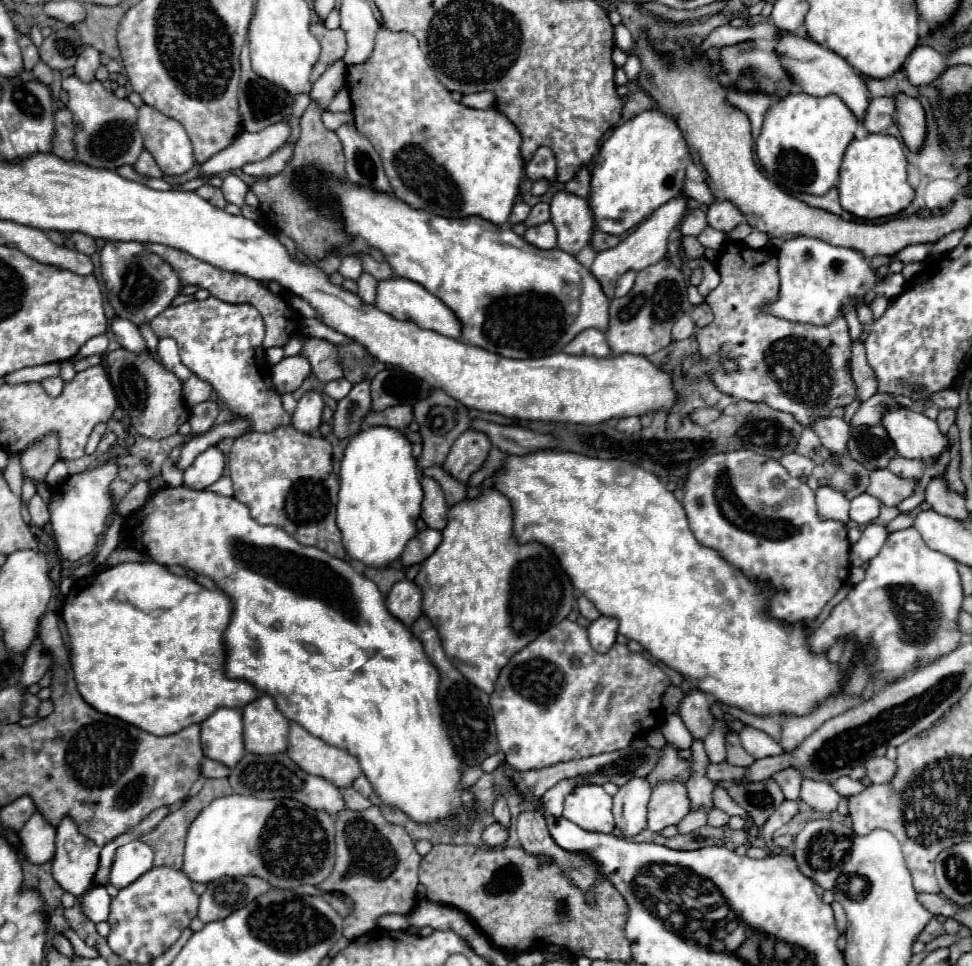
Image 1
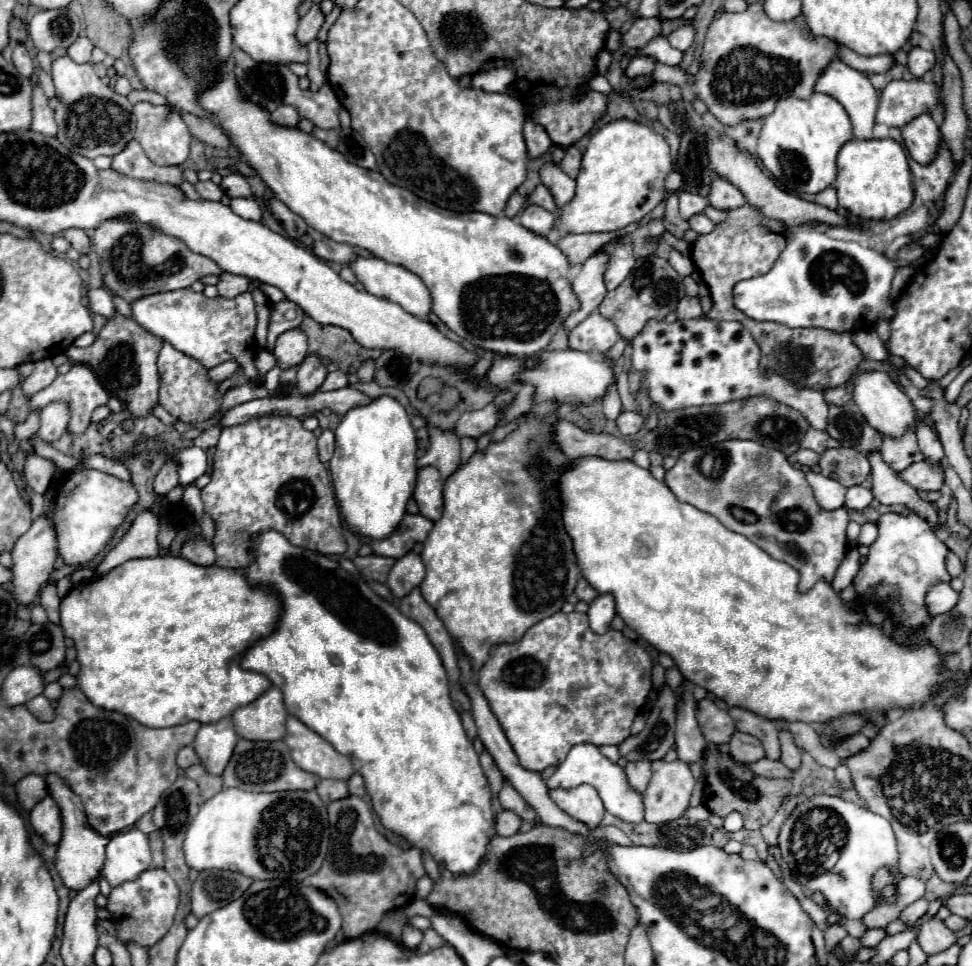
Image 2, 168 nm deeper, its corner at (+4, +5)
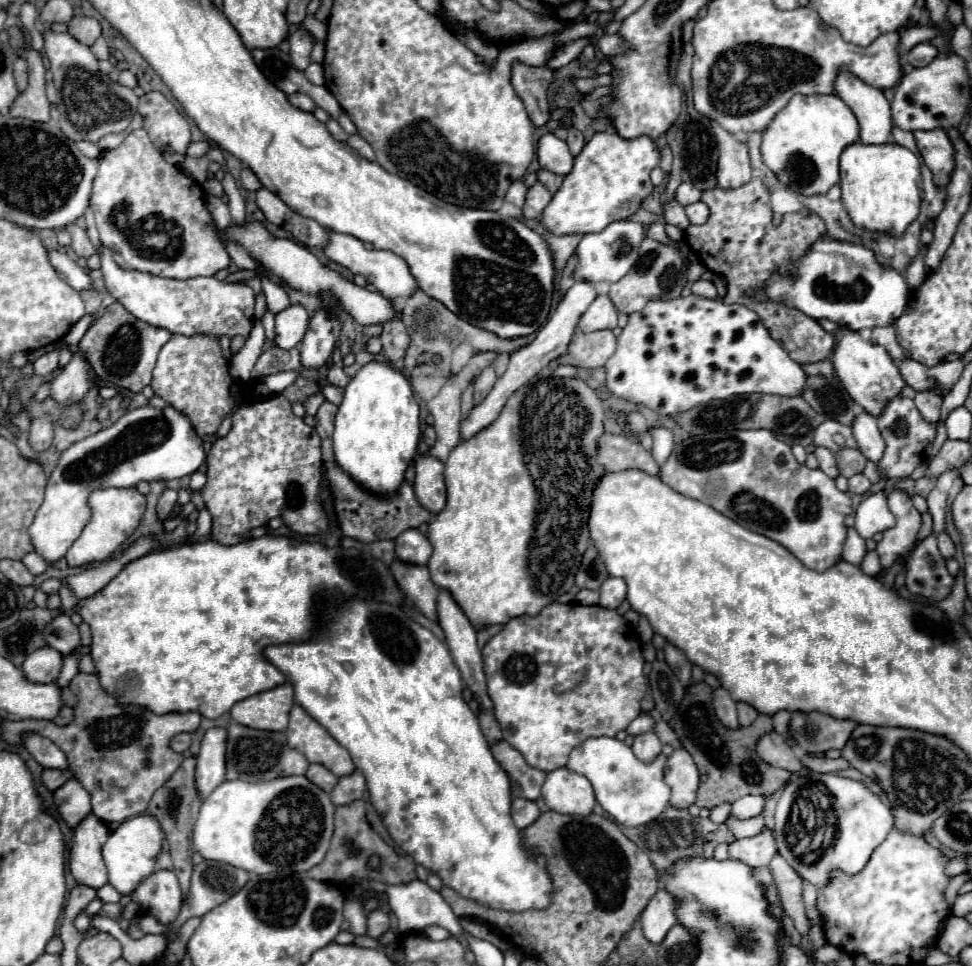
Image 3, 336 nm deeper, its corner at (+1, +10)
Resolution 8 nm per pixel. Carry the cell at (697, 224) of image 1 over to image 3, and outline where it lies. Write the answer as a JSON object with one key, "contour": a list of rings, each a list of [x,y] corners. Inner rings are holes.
{"contour":[[[683,182],[683,184],[677,188],[675,196],[677,196],[677,200],[679,200],[683,206],[687,206],[687,204],[693,204],[693,202],[699,202],[699,200],[701,200],[701,190],[697,190],[697,188],[695,188],[693,184],[689,184],[689,182]]]}

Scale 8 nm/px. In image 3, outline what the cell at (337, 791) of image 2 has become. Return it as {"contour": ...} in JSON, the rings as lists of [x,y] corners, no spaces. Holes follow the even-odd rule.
{"contour":[[[309,764],[305,776],[307,776],[313,784],[317,784],[319,788],[323,788],[325,792],[331,792],[331,788],[335,786],[335,780],[339,780],[339,778],[333,776],[327,768],[323,768],[321,764]]]}

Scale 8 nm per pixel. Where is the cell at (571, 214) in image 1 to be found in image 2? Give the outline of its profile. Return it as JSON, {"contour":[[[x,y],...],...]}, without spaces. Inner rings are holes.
{"contour":[[[548,163],[542,167],[540,171],[542,183],[546,185],[546,189],[554,195],[554,201],[558,205],[558,209],[562,209],[564,205],[568,205],[574,199],[576,193],[576,181],[570,179],[558,163]]]}

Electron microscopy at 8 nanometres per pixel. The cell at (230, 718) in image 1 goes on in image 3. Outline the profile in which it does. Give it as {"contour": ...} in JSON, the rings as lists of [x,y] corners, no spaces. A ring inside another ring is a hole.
{"contour":[[[211,728],[207,730],[201,742],[195,770],[195,786],[201,798],[207,798],[225,780],[225,760],[223,760],[225,738],[227,738],[225,728]]]}

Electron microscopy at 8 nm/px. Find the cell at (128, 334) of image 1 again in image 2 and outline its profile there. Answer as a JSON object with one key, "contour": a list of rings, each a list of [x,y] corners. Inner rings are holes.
{"contour":[[[88,289],[88,299],[90,299],[90,309],[98,315],[102,315],[106,321],[116,317],[116,305],[112,295],[106,289]]]}

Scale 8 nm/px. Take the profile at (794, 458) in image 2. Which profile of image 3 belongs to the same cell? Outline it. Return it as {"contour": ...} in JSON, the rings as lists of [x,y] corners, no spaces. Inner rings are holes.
{"contour":[[[817,448],[817,450],[815,450],[815,456],[817,456],[817,460],[819,460],[819,468],[821,468],[827,476],[831,476],[831,478],[837,478],[837,476],[839,476],[837,460],[835,460],[833,452],[829,452],[827,448]]]}

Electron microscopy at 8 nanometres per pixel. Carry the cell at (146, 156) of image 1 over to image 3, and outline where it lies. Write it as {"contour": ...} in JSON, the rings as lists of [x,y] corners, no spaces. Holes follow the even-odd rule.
{"contour":[[[133,130],[119,148],[103,152],[99,160],[99,172],[93,180],[91,206],[95,210],[95,222],[97,222],[101,242],[113,250],[115,262],[121,268],[135,268],[163,278],[187,280],[197,276],[213,276],[215,272],[231,264],[229,254],[219,238],[215,220],[205,206],[203,188],[193,178],[183,174],[177,166],[167,164],[161,152],[153,146],[145,130]],[[165,224],[181,224],[181,228],[177,228],[181,230],[181,234],[171,236]]]}

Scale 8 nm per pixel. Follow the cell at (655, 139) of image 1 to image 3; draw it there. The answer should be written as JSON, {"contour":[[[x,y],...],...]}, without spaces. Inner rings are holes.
{"contour":[[[597,132],[575,156],[573,170],[565,176],[561,188],[553,194],[551,202],[541,214],[541,224],[555,236],[567,236],[567,234],[589,234],[589,232],[601,232],[611,220],[625,220],[631,218],[637,208],[641,206],[643,198],[647,198],[653,190],[653,184],[649,180],[651,170],[659,162],[659,150],[655,142],[647,136],[635,138],[635,140],[623,140],[615,132]]]}

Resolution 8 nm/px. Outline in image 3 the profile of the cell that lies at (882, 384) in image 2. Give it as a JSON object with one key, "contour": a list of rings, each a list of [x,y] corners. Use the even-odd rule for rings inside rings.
{"contour":[[[839,324],[839,330],[833,334],[835,346],[833,346],[833,366],[835,366],[835,376],[841,380],[849,396],[867,412],[873,416],[879,416],[883,412],[883,404],[891,400],[891,396],[897,396],[901,388],[905,386],[903,378],[899,376],[897,366],[893,364],[891,356],[887,350],[871,340],[865,340],[857,330],[851,330],[845,324]]]}

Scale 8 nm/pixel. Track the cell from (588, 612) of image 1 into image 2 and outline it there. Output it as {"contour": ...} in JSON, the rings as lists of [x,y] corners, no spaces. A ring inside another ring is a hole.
{"contour":[[[580,579],[580,581],[578,581],[578,585],[576,585],[576,591],[574,591],[574,593],[576,593],[576,597],[578,597],[580,601],[584,601],[584,603],[588,603],[588,605],[598,597],[598,593],[596,593],[596,591],[594,591],[594,589],[584,581],[584,579]]]}

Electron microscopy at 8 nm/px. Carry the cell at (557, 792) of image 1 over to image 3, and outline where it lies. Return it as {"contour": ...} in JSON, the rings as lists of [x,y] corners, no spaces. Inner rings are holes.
{"contour":[[[599,736],[573,748],[567,768],[583,774],[593,784],[597,802],[617,824],[631,828],[655,820],[669,806],[671,788],[663,780],[665,762],[665,754],[659,754],[653,762],[641,762],[623,740]]]}

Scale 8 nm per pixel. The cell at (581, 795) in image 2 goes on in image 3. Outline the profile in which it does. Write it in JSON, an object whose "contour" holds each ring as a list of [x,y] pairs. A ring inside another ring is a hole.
{"contour":[[[569,768],[547,772],[541,796],[549,810],[571,816],[589,816],[597,802],[591,782]]]}

